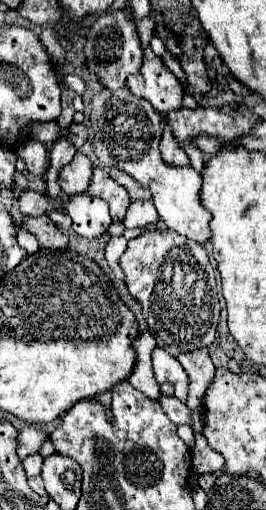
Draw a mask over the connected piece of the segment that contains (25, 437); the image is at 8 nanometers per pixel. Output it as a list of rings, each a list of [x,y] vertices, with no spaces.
[[[25,426],[19,432],[19,448],[17,448],[19,458],[25,460],[27,456],[39,452],[39,448],[43,446],[45,440],[49,440],[49,434],[47,432],[43,432],[41,428],[35,428],[35,426]]]

